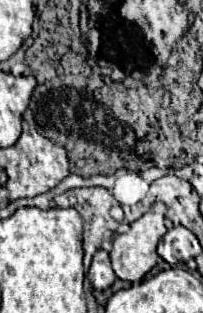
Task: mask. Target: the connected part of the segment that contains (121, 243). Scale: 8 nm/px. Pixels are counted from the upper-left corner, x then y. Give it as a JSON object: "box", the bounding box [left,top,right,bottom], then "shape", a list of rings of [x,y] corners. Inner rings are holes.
{"box":[110,203,166,283],"shape":[[[154,203],[138,221],[134,221],[130,225],[130,229],[126,233],[116,235],[114,247],[110,251],[110,259],[112,259],[112,269],[114,269],[118,279],[132,281],[132,283],[140,281],[156,265],[156,261],[158,261],[156,245],[162,239],[162,235],[166,233],[164,215],[166,215],[166,205],[164,203]]]}

